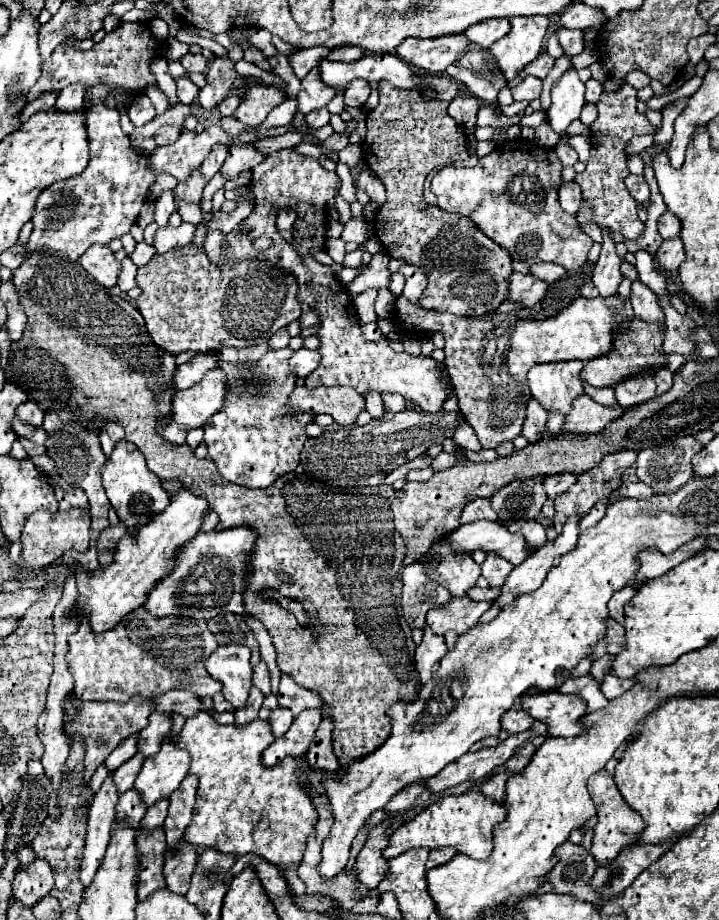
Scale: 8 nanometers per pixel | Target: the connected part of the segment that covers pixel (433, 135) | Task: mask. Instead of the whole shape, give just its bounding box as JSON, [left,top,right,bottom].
[362,76,512,316]

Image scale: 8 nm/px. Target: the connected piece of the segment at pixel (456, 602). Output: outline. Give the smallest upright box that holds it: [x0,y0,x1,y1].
[426,598,490,636]

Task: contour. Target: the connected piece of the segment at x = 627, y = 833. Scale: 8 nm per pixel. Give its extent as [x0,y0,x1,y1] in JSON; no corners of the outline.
[590,770,644,866]

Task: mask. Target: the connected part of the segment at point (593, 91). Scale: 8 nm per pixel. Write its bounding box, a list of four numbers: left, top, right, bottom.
[586,78,602,102]

